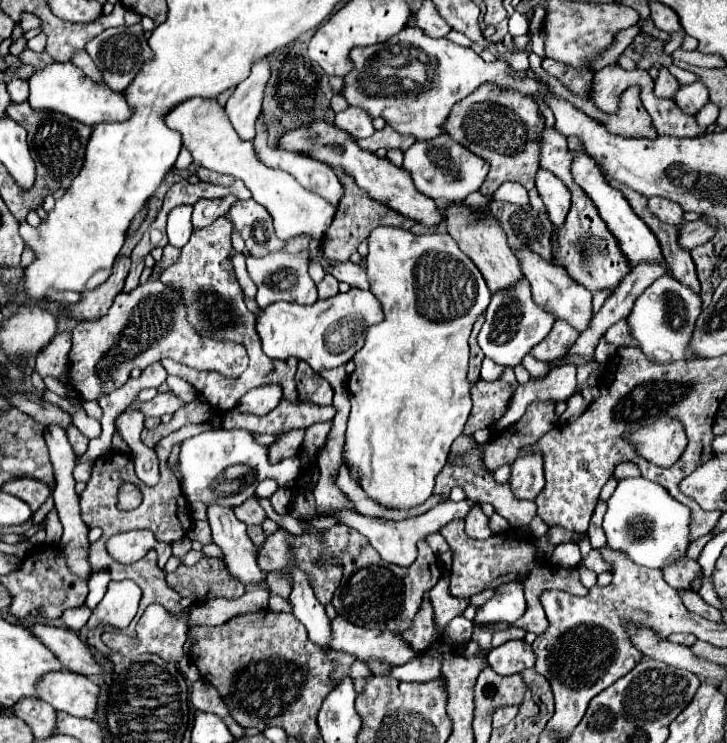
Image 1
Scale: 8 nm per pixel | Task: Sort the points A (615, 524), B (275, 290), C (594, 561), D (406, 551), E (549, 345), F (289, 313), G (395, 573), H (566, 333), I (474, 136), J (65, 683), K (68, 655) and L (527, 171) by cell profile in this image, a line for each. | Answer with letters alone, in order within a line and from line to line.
A
B
C
D
E H
F
G
I L
J
K

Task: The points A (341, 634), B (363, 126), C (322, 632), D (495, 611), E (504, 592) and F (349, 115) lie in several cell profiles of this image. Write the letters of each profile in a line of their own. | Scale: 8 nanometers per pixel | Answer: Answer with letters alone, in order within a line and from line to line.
A
B F
C
D E

